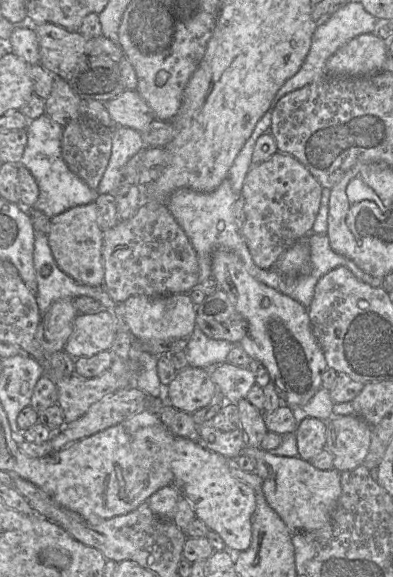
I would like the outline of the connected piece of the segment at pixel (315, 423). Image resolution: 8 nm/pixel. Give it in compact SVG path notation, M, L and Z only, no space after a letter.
M314 417L303 419L295 431L298 456L311 462L315 456L325 449L326 431L327 421Z

